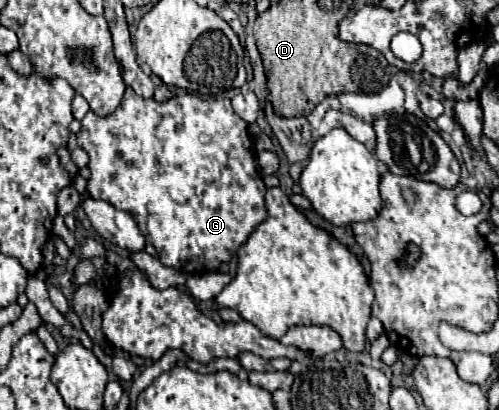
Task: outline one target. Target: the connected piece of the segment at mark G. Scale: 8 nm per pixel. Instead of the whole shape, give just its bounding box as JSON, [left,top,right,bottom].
[78,87,266,273]

